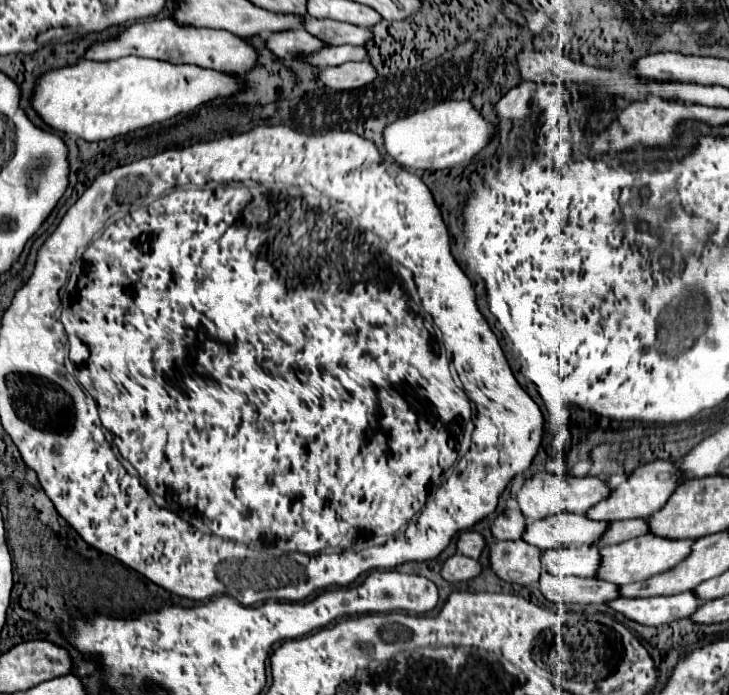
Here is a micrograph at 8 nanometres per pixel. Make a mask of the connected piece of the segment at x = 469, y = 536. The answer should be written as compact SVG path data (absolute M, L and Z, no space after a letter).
M464 531L456 539L456 553L462 553L470 559L478 559L484 549L484 539L476 531Z

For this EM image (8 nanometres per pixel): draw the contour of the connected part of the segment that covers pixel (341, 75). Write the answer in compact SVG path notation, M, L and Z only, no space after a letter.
M360 61L360 63L342 63L338 67L320 69L318 83L332 89L358 89L368 85L376 77L378 75L376 71L372 71L372 65L368 61Z

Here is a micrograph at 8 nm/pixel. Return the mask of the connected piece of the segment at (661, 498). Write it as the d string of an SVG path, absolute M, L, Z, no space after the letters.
M652 461L636 467L632 475L626 479L626 483L622 483L618 489L612 489L606 499L590 507L586 517L592 521L608 521L608 523L622 519L644 519L660 511L660 507L664 507L674 489L676 489L676 465L670 461Z

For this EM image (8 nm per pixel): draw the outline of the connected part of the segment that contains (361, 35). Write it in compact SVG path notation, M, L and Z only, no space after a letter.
M304 19L304 31L320 39L328 45L364 45L364 39L368 39L368 29L332 21L332 19Z

